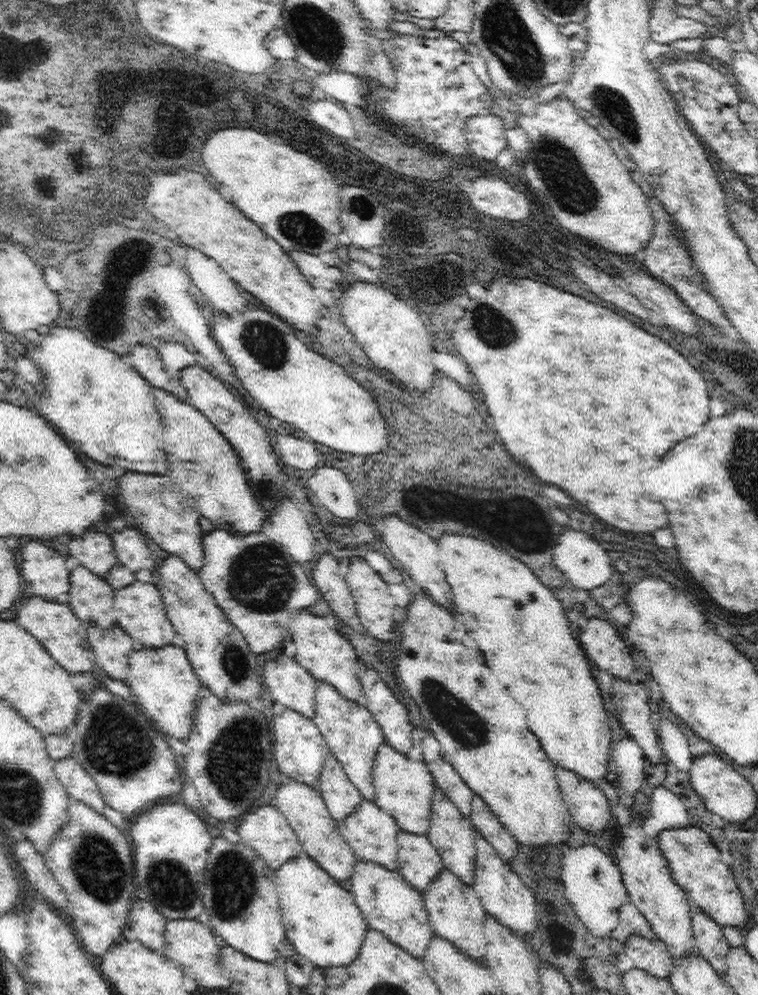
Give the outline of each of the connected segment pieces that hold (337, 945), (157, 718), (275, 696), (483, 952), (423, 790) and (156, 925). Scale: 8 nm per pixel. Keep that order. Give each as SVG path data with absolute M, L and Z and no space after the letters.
M304 854L300 859L282 866L276 875L275 886L284 915L286 939L292 942L296 953L308 958L315 967L322 969L347 966L357 960L369 928L359 913L358 907L355 906L350 892L346 892L342 887L334 884L329 874Z
M172 644L164 648L134 651L129 660L129 667L132 676L128 686L132 694L138 698L136 704L142 712L154 722L162 734L187 739L203 684L192 670L185 649Z
M281 654L262 668L267 695L285 710L314 720L318 682L294 659Z
M444 870L424 899L435 938L453 946L462 957L476 964L476 967L484 967L488 957L488 941L484 934L488 915L473 888L464 887L456 877Z
M384 744L376 756L373 776L376 804L382 811L396 820L402 832L416 837L428 837L437 784L427 765L424 762L411 761Z
M135 899L128 922L130 930L134 930L137 940L146 948L159 954L164 953L164 934L168 920L150 901Z

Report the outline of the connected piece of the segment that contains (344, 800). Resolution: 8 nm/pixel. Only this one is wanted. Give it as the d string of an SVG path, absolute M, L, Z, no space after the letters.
M331 754L324 761L316 791L320 793L331 818L337 824L348 819L361 802L361 794L349 782Z

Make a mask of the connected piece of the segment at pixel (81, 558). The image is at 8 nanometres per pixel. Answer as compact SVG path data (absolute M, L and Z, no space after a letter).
M102 534L80 536L68 544L68 550L69 555L80 562L79 566L102 579L118 564L113 540Z

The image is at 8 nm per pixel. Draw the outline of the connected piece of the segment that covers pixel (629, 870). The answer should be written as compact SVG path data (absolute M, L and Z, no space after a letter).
M629 825L626 836L622 834L616 853L619 871L631 903L636 905L652 927L655 939L664 944L666 954L674 961L683 960L690 954L697 953L688 902L680 888L672 883L669 870L658 855L656 839L646 839L643 828L640 830L640 826Z

